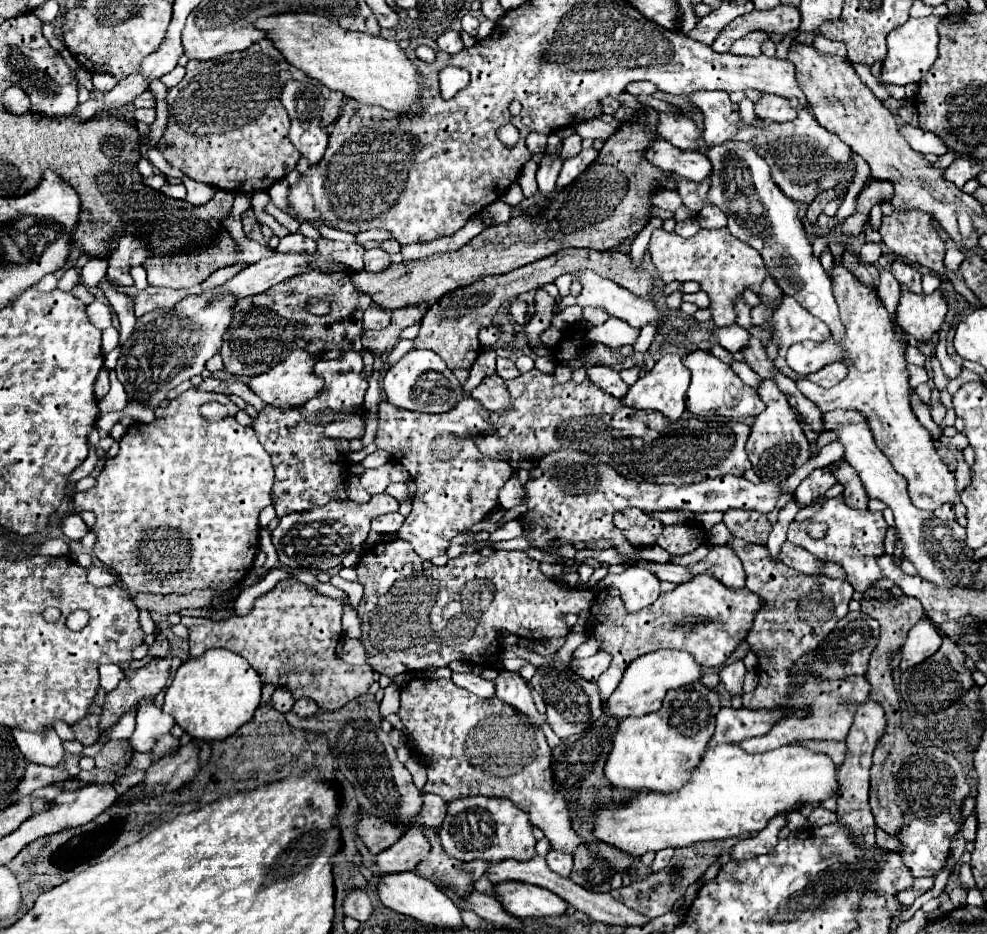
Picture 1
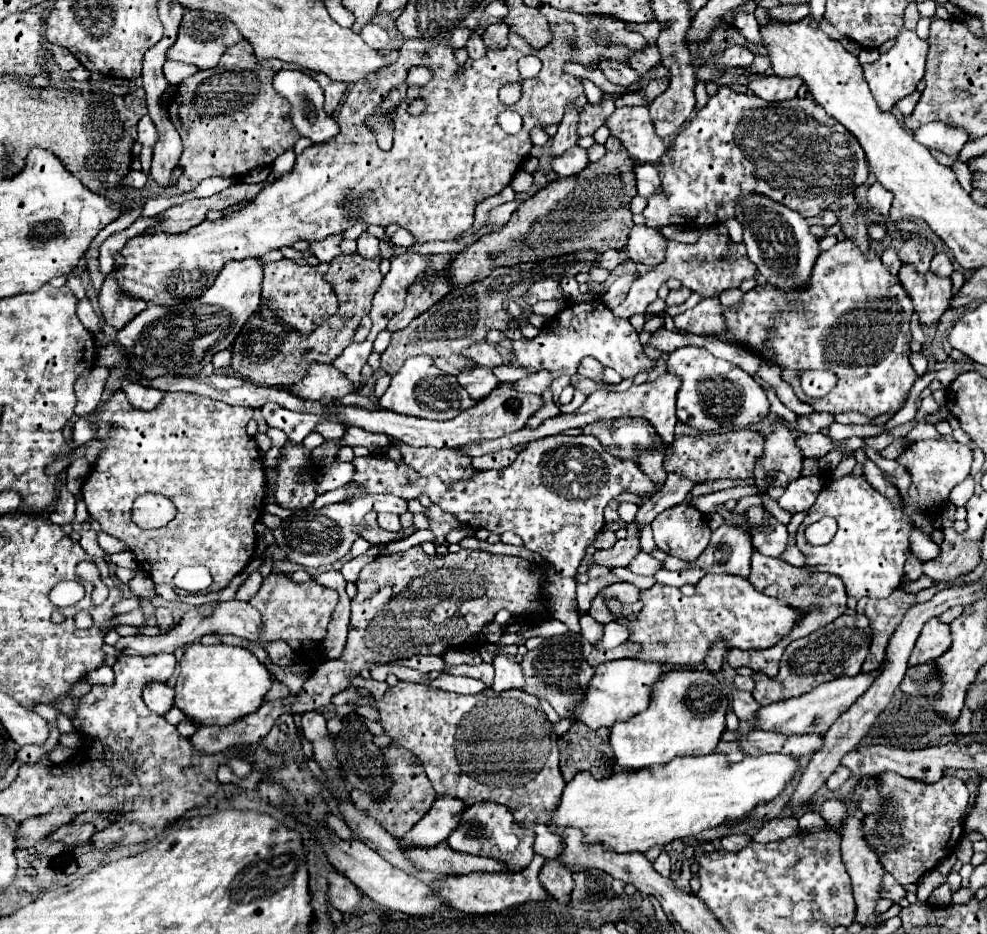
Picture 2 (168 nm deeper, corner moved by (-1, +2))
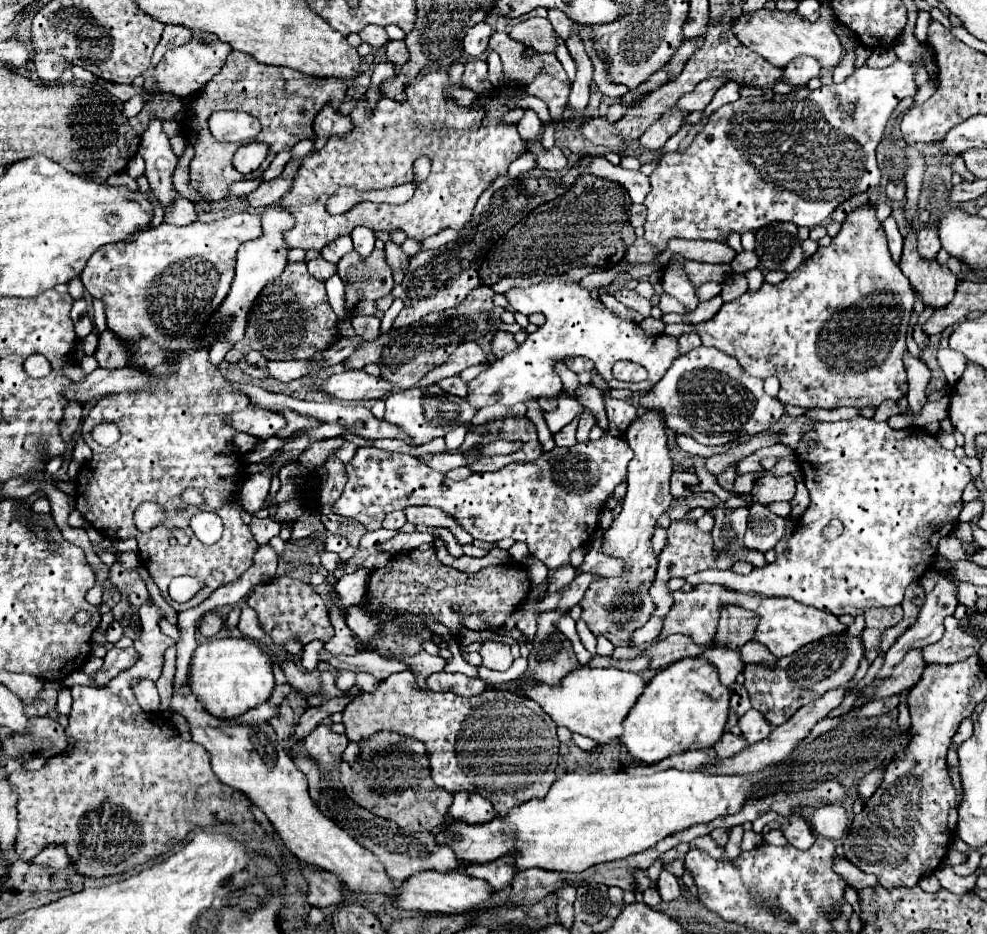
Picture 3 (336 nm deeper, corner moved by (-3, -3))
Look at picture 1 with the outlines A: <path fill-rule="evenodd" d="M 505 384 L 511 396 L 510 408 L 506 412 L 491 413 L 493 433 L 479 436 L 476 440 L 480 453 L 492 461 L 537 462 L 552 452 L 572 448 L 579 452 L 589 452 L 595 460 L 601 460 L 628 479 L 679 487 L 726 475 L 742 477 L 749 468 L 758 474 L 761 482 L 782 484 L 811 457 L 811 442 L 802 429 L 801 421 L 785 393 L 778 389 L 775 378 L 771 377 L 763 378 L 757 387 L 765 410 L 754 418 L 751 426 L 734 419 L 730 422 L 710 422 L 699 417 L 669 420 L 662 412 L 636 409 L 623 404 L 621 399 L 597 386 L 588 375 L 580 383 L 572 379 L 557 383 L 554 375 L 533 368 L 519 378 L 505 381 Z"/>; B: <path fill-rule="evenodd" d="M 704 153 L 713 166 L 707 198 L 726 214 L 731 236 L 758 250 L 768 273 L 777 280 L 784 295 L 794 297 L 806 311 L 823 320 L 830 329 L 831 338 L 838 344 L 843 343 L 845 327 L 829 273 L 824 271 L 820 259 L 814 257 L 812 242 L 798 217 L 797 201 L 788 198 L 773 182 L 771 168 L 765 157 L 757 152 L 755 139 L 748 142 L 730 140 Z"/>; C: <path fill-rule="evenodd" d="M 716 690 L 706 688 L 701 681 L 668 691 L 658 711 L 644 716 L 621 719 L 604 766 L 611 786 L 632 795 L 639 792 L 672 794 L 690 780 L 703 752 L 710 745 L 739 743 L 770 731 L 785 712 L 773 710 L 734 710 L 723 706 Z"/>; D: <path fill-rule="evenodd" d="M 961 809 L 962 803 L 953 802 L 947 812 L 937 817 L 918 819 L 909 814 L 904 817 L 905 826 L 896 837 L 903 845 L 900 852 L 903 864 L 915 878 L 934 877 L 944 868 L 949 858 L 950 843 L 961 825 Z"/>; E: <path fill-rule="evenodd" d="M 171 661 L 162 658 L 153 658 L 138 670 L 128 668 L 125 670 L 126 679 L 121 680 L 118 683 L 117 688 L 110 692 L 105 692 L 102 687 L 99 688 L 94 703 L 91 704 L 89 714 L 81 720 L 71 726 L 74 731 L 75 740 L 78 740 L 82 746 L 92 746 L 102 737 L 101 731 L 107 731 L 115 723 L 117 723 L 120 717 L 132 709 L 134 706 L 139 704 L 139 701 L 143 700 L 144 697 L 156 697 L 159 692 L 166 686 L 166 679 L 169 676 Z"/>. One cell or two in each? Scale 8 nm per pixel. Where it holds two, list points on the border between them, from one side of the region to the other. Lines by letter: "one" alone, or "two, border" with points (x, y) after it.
A: two, border (751, 426), (744, 444), (751, 467)
B: one
C: two, border (722, 705), (715, 715), (713, 733), (708, 741), (710, 744)
D: one
E: two, border (107, 692), (104, 696), (99, 720), (99, 728), (101, 730)

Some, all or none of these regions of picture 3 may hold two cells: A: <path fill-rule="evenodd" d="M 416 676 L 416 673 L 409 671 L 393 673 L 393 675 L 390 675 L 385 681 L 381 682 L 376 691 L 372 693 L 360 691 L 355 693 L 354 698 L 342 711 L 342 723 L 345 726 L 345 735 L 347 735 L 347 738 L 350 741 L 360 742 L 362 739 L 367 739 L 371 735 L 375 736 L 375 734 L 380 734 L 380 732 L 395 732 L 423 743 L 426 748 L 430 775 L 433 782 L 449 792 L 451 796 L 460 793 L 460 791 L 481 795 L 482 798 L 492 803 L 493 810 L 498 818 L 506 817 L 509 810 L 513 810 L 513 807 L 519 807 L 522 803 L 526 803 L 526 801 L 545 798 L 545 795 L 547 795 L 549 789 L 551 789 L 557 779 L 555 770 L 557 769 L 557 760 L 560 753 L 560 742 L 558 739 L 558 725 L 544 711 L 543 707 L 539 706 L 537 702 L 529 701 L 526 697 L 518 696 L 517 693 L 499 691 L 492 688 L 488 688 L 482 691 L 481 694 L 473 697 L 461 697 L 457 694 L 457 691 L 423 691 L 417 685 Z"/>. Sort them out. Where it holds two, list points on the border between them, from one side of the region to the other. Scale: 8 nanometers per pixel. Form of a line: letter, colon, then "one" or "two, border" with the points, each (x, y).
A: one

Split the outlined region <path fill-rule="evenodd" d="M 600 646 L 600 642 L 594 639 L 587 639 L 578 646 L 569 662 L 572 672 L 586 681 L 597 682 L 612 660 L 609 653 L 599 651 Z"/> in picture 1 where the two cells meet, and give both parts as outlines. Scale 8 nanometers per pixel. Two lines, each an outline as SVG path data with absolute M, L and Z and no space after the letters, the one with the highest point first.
M587 639L586 642L574 650L573 659L590 657L599 652L600 646L600 642L597 642L597 640Z
M599 651L590 657L573 659L569 662L570 669L577 676L590 682L597 682L602 673L609 668L612 657L609 653Z

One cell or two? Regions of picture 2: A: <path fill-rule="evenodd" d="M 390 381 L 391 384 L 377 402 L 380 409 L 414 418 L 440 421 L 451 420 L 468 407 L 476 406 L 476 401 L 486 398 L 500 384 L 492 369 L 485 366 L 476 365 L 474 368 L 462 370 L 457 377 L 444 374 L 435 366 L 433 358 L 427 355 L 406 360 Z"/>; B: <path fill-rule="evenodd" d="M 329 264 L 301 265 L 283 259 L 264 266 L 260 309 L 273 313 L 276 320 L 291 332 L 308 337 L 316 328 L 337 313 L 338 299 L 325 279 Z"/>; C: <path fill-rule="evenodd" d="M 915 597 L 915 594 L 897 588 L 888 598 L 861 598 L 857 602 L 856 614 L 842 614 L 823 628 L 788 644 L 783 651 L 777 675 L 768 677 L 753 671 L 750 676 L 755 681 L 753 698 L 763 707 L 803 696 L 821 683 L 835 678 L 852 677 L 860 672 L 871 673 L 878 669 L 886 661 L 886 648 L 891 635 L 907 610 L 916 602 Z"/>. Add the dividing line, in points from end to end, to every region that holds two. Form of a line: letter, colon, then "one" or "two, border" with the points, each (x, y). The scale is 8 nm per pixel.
A: two, border (457, 377), (456, 381), (476, 400)
B: one
C: two, border (857, 613), (862, 613), (866, 617), (871, 630), (868, 653), (861, 665), (862, 671)

